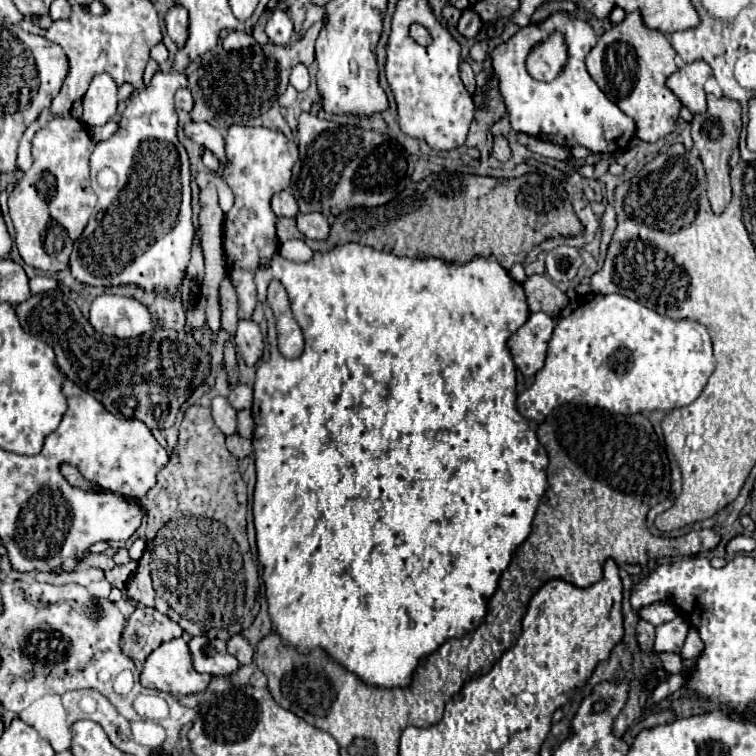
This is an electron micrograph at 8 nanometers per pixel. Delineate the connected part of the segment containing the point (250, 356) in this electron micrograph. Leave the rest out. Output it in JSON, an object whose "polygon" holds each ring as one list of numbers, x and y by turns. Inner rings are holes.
{"polygon":[[240,320,236,332,236,344,238,344,238,354,244,358,244,362,248,366,254,366,262,356,262,348,264,348,260,326,254,320]]}

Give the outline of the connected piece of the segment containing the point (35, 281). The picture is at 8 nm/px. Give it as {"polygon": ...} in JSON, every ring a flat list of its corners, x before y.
{"polygon":[[38,274,38,276,30,278,30,290,32,290,34,294,48,292,48,290,52,290,52,288,56,288,56,278,52,278,52,276,42,276,42,274]]}

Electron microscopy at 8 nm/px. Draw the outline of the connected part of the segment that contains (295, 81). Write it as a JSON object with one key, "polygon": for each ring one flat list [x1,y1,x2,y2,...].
{"polygon":[[298,64,298,66,294,66,294,68,292,68,290,84,292,84,298,92,308,90,308,68,306,68,304,64]]}

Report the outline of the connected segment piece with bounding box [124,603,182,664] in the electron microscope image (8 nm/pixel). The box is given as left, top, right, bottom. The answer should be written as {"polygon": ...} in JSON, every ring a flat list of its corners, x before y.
{"polygon":[[138,603,126,624,124,650,136,664,142,664,162,642,170,642,180,636,182,628,176,622,158,614,156,609]]}

